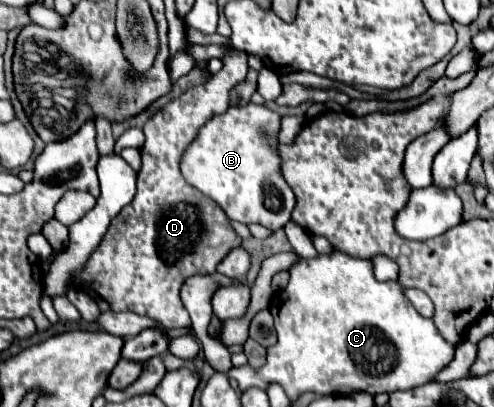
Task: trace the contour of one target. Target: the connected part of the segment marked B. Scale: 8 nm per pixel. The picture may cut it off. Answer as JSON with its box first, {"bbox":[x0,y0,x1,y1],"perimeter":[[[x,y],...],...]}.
{"bbox":[182,104,296,230],"perimeter":[[[248,104],[228,108],[200,128],[196,140],[182,156],[182,176],[208,198],[214,198],[230,220],[242,224],[262,224],[270,230],[290,222],[296,198],[284,178],[280,178],[280,160],[276,158],[280,114],[266,106]]]}

